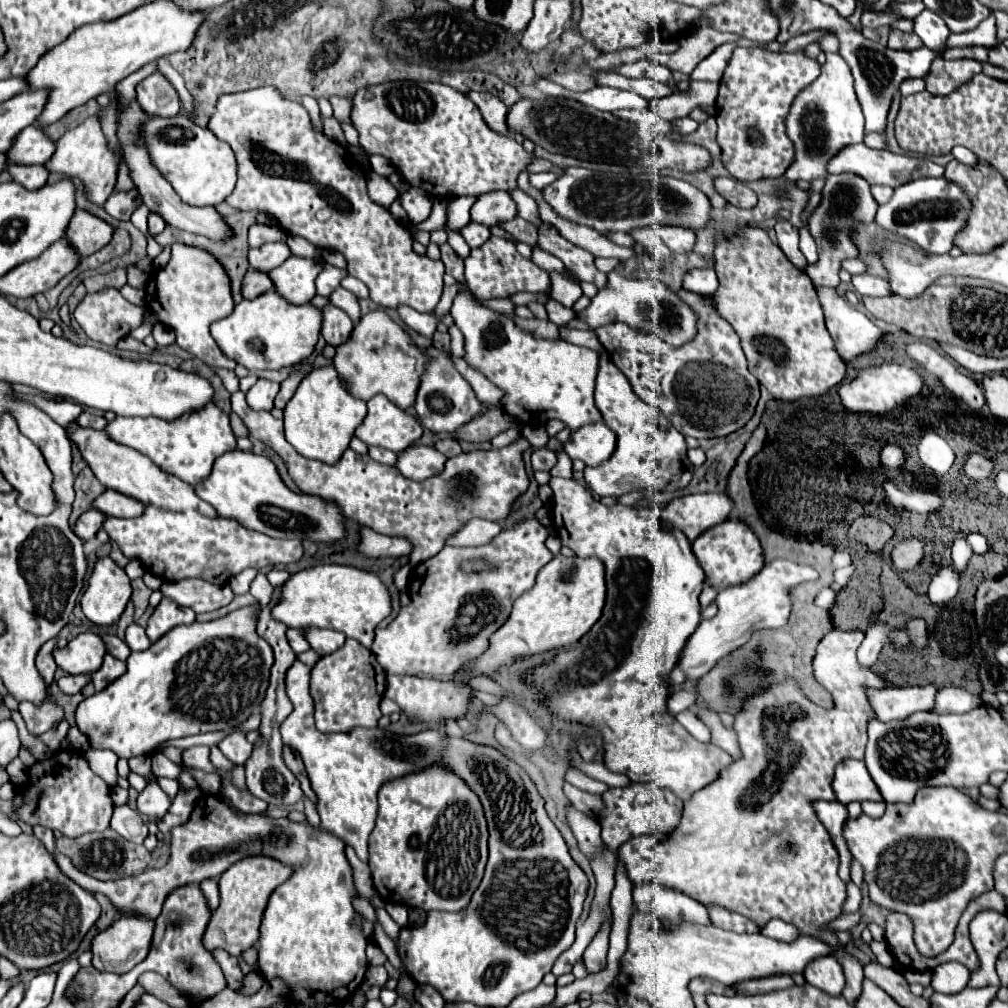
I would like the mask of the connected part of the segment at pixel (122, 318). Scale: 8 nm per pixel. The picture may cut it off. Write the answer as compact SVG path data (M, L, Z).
M106 287L98 293L88 293L80 305L76 307L74 311L74 319L78 321L78 325L84 329L84 333L94 339L94 341L100 341L108 347L116 347L116 343L126 337L132 329L136 329L140 323L142 323L142 317L144 317L146 309L144 307L138 307L138 305L132 305L128 303L118 289L114 287Z

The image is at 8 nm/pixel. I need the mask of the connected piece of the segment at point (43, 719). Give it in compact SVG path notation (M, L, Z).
M48 697L40 707L30 705L26 701L20 703L20 715L26 721L28 731L38 737L38 735L50 731L56 721L62 721L64 713L62 713L62 707L52 697Z

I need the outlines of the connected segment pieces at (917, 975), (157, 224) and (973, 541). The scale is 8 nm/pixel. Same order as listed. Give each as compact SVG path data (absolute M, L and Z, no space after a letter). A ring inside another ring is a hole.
M906 971L904 977L908 983L922 983L924 987L928 987L932 979L932 971Z
M150 211L150 215L148 215L148 231L150 231L150 235L154 237L154 235L162 233L162 231L164 231L164 227L166 227L166 221L164 221L158 213Z
M970 533L968 535L968 541L974 549L974 553L986 553L988 551L988 543L986 543L986 537L980 535L980 533Z

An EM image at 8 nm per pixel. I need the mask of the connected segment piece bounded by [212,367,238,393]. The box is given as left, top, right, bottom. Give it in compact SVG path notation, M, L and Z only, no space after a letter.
M212 367L212 371L222 379L224 387L226 387L230 393L236 393L236 391L238 391L238 377L236 377L234 371L228 371L228 369L216 369L216 367Z

